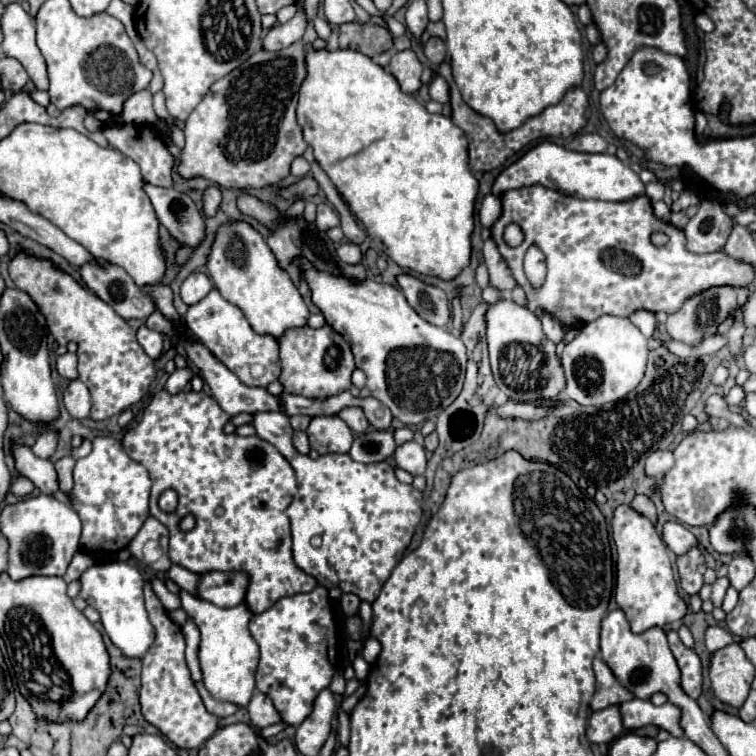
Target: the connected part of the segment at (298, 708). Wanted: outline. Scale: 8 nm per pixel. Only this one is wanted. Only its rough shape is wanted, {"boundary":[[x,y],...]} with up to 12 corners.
{"boundary":[[327,589],[253,615],[257,689],[301,725],[335,667]]}

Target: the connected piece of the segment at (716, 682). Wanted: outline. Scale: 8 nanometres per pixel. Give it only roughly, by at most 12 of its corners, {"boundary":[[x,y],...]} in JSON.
{"boundary":[[733,643],[711,655],[717,699],[741,707],[755,667]]}

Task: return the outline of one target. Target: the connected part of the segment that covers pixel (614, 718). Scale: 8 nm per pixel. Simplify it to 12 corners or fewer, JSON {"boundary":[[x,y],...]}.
{"boundary":[[619,707],[595,711],[587,721],[591,743],[611,743],[623,733]]}

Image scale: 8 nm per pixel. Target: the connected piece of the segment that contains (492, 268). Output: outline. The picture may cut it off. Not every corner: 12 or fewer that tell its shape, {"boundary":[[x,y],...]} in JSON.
{"boundary":[[493,239],[483,245],[489,285],[511,291],[517,283]]}

